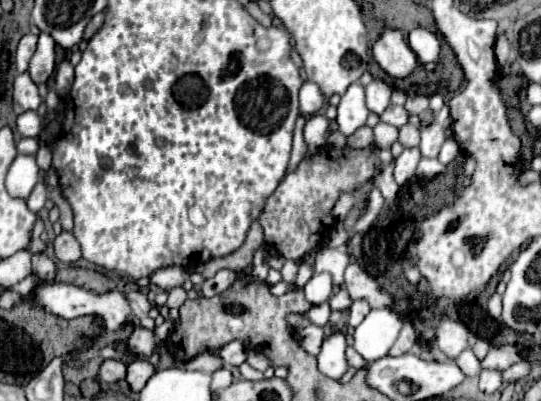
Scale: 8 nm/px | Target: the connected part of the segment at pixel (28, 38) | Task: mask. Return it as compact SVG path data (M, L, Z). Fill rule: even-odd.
M26 34L20 44L18 44L18 52L16 52L16 66L18 66L18 72L26 72L28 70L28 62L36 50L36 40L38 36L34 34Z

